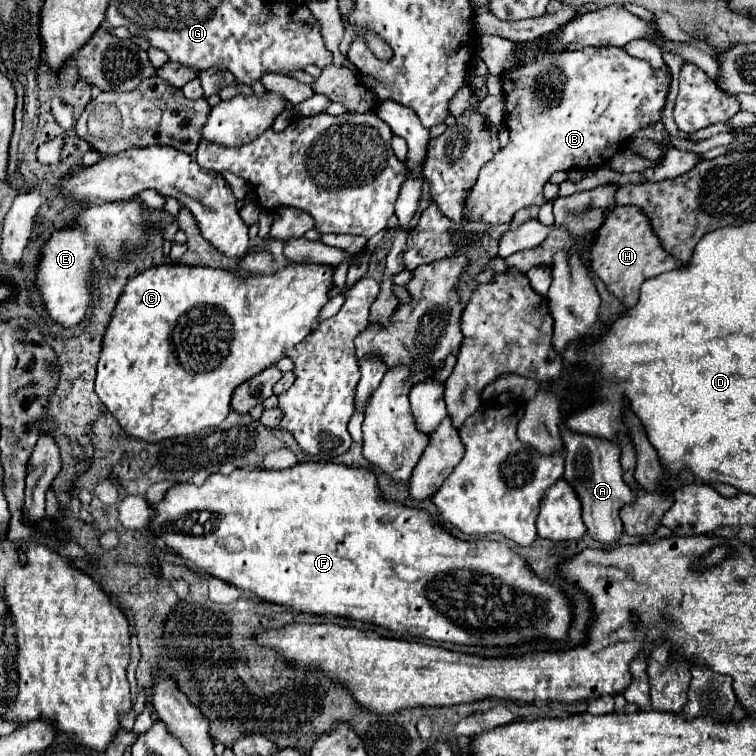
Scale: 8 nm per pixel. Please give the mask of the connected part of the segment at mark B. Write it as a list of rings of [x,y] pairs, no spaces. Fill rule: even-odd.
[[[580,48],[564,52],[542,52],[532,62],[514,62],[504,68],[502,90],[504,90],[504,122],[510,130],[510,142],[480,170],[478,182],[472,188],[464,216],[468,222],[486,222],[490,228],[512,220],[516,210],[526,206],[542,206],[542,188],[550,176],[558,170],[588,170],[604,166],[620,148],[632,140],[632,136],[648,124],[660,120],[660,112],[668,94],[670,72],[652,70],[646,60],[630,58],[622,48]],[[624,70],[624,86],[612,84],[612,72]]]

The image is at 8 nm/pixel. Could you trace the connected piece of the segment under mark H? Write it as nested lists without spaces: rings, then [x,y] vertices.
[[[616,206],[600,226],[590,254],[592,254],[590,262],[592,272],[608,286],[608,290],[618,300],[624,302],[626,310],[636,306],[640,298],[640,284],[646,278],[684,266],[684,262],[672,258],[662,248],[658,236],[652,230],[648,216],[638,206]]]

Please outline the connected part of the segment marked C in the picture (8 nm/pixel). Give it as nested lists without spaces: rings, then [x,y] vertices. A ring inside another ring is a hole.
[[[292,264],[276,270],[276,274],[248,278],[210,266],[152,266],[132,278],[118,298],[104,334],[94,390],[108,412],[134,438],[158,442],[218,426],[230,412],[232,392],[312,332],[312,324],[330,300],[332,276],[334,268],[324,264]]]

